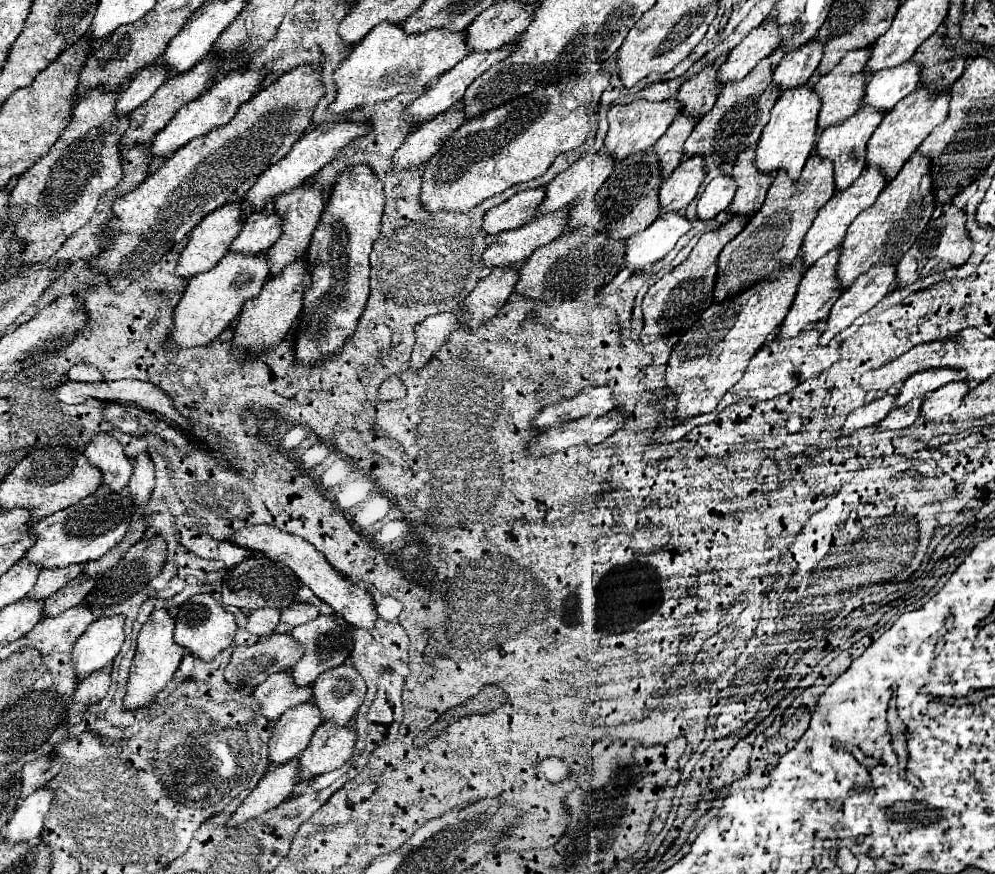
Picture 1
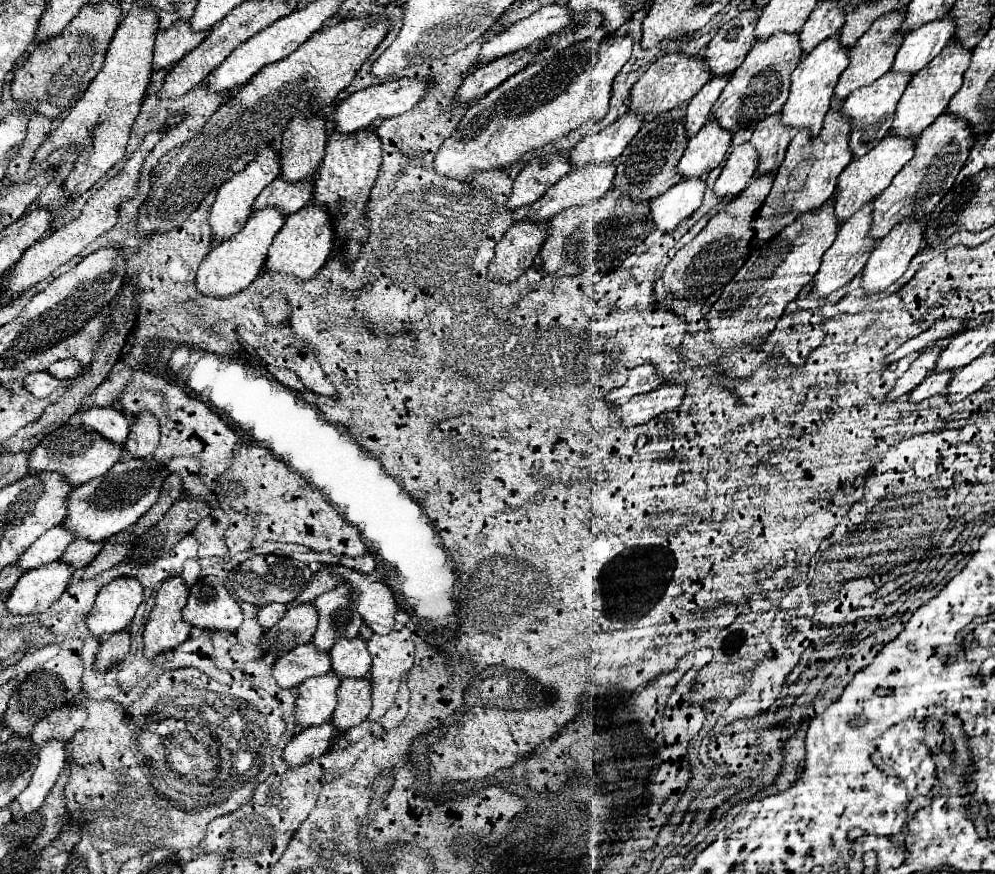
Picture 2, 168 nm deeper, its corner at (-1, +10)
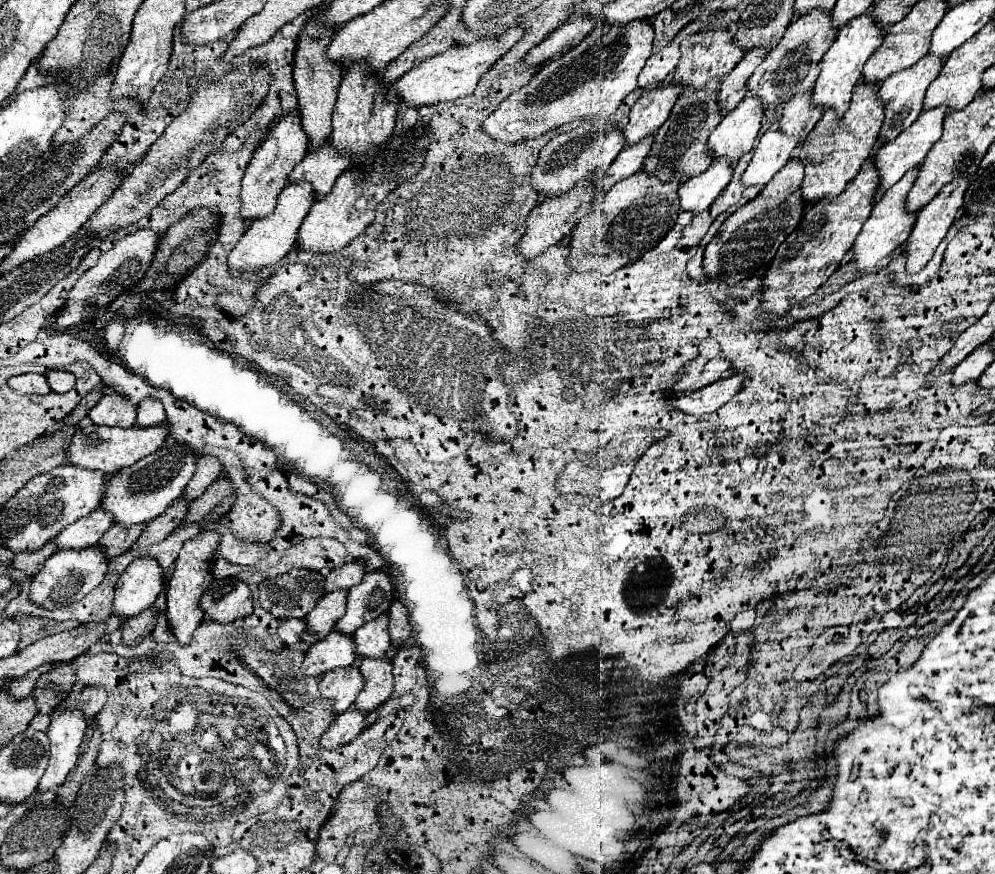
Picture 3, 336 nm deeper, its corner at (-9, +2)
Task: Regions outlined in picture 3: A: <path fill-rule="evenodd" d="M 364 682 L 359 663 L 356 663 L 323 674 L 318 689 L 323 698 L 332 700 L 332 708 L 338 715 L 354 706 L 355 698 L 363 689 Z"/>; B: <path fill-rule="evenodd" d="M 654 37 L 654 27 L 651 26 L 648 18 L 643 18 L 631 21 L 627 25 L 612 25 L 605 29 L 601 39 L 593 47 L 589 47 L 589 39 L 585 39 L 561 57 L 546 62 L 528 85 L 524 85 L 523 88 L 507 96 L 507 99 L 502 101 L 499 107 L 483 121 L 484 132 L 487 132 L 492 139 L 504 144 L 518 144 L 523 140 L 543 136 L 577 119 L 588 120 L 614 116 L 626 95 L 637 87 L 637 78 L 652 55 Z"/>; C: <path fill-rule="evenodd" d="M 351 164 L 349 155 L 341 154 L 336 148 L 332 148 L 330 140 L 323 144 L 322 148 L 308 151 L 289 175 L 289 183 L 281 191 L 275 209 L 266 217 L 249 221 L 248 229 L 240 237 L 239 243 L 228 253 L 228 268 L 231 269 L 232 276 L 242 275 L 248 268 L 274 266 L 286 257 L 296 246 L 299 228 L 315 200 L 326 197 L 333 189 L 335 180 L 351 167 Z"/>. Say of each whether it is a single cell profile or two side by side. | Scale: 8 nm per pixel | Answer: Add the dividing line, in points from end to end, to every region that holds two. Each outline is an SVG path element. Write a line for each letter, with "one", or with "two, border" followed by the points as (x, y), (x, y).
A: one
B: one
C: two, border (289, 183), (291, 181), (306, 180), (311, 185), (316, 198)

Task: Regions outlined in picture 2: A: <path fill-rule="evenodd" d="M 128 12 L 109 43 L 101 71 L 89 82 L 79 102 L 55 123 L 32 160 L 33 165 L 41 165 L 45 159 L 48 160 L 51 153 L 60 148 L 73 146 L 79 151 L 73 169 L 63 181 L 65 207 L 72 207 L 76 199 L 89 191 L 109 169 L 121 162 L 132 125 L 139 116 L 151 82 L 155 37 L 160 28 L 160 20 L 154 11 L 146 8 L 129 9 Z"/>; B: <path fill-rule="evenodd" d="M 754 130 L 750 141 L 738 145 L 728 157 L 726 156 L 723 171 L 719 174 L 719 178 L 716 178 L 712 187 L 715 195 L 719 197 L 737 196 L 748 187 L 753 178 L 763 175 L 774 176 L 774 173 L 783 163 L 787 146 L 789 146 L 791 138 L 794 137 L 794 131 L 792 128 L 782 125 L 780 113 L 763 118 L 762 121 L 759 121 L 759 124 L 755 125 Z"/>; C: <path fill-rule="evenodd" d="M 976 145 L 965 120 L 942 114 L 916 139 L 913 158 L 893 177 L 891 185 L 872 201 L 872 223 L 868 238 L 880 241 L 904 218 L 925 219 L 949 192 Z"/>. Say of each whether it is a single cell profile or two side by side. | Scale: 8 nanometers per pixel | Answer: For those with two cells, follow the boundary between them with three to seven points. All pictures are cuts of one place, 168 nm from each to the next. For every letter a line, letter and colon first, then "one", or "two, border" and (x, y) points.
A: one
B: two, border (748, 141), (757, 153), (755, 176)
C: one

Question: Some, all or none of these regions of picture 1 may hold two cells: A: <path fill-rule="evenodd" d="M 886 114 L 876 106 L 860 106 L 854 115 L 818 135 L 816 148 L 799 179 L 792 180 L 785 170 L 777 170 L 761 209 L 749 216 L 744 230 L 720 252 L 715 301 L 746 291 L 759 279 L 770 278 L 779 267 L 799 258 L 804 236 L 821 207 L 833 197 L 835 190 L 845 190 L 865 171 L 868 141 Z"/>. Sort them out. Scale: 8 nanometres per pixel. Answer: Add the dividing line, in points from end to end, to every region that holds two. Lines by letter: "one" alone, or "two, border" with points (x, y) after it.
A: two, border (814, 151), (827, 158), (833, 164), (835, 189)

